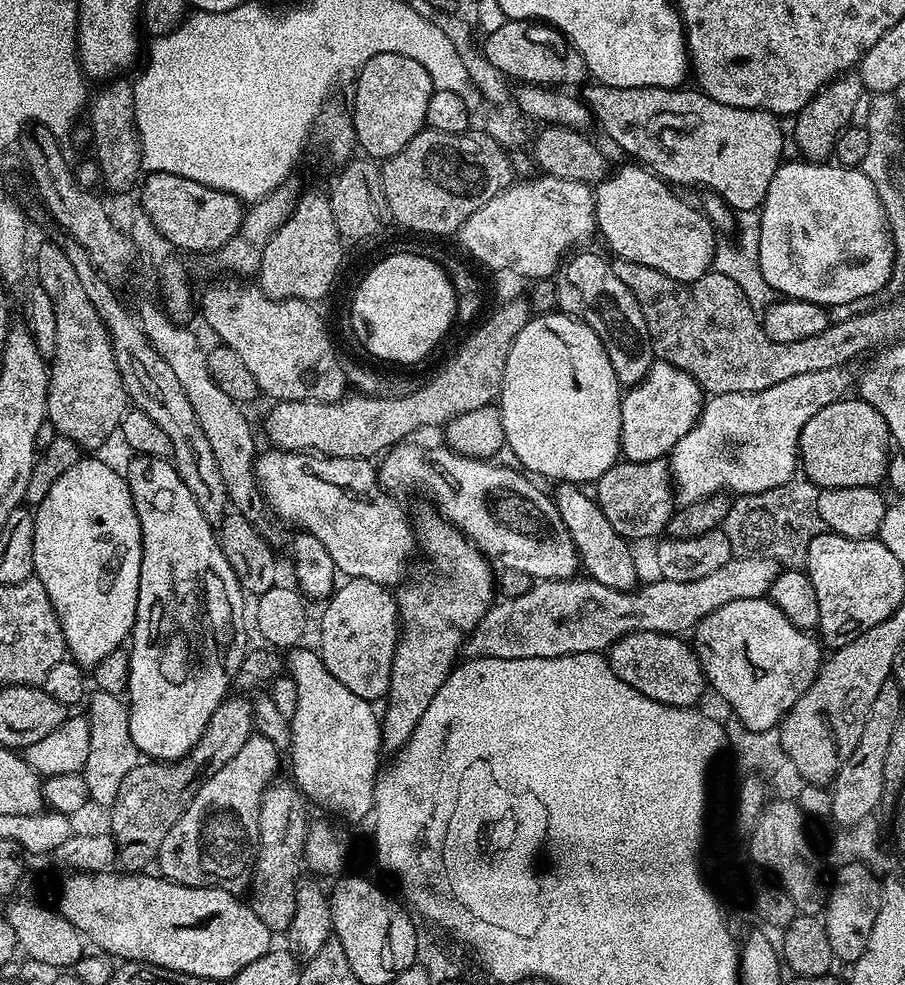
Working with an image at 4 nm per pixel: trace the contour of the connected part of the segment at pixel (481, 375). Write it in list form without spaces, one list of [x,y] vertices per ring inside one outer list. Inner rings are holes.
[[[527,299],[506,301],[492,317],[476,326],[478,328],[436,375],[408,395],[378,398],[352,394],[333,403],[279,401],[272,406],[264,422],[269,443],[285,451],[314,451],[323,456],[371,459],[415,435],[420,426],[442,426],[458,414],[493,403],[500,395],[510,347],[529,319]]]

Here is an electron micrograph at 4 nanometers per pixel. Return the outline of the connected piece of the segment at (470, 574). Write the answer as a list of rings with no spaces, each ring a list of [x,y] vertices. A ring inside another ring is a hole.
[[[429,510],[414,516],[414,531],[419,555],[428,559],[429,572],[428,576],[405,579],[394,592],[396,609],[400,615],[400,637],[394,650],[394,662],[390,666],[390,686],[383,701],[385,704],[384,712],[382,708],[380,730],[383,747],[387,751],[389,748],[392,754],[399,753],[408,743],[410,734],[414,734],[414,726],[422,722],[422,714],[426,714],[430,698],[434,698],[434,694],[442,690],[442,682],[446,682],[446,678],[461,659],[464,643],[472,635],[474,626],[478,626],[478,622],[482,622],[482,618],[492,609],[498,592],[493,565],[439,512]]]

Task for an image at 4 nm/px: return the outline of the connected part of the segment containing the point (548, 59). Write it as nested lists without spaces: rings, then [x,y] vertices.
[[[505,19],[498,30],[487,33],[483,39],[482,56],[509,81],[520,80],[516,82],[524,86],[572,86],[568,84],[580,84],[589,75],[582,54],[551,24]]]

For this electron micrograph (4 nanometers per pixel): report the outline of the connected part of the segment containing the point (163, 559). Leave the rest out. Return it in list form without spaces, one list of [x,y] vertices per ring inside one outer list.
[[[139,454],[131,457],[133,460],[128,464],[126,479],[128,489],[132,495],[132,505],[136,511],[136,517],[140,523],[140,533],[142,533],[142,570],[138,578],[138,610],[136,611],[136,621],[132,627],[130,637],[130,674],[128,675],[128,686],[126,689],[126,703],[128,706],[128,717],[130,718],[130,736],[134,738],[134,746],[137,753],[146,755],[156,762],[171,762],[180,760],[188,754],[188,751],[202,738],[214,710],[229,695],[232,688],[232,680],[238,674],[242,666],[245,654],[250,651],[248,644],[248,628],[244,625],[244,600],[246,594],[240,588],[238,578],[226,562],[226,554],[220,549],[217,529],[214,524],[207,520],[206,515],[198,508],[198,503],[194,500],[189,487],[182,478],[179,477],[178,470],[175,469],[171,459],[162,456],[141,456]]]

